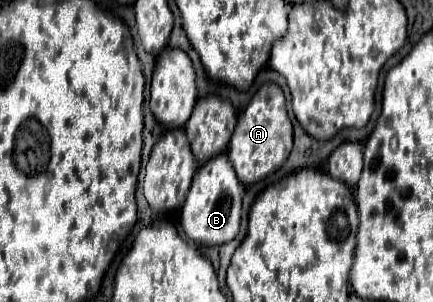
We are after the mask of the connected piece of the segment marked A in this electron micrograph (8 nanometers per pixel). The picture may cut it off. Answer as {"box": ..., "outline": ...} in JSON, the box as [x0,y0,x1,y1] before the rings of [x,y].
{"box":[228,81,292,185],"outline":[[[272,81],[264,83],[252,97],[250,105],[238,117],[238,125],[228,147],[230,163],[234,165],[238,179],[244,185],[250,185],[282,167],[282,163],[290,155],[290,149],[292,149],[292,123],[286,113],[284,91]]]}

